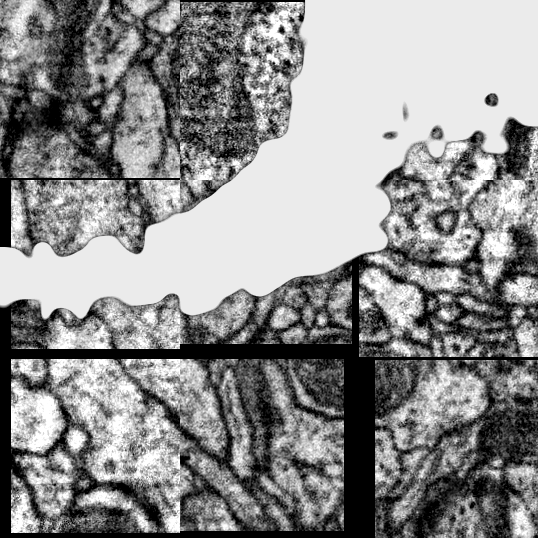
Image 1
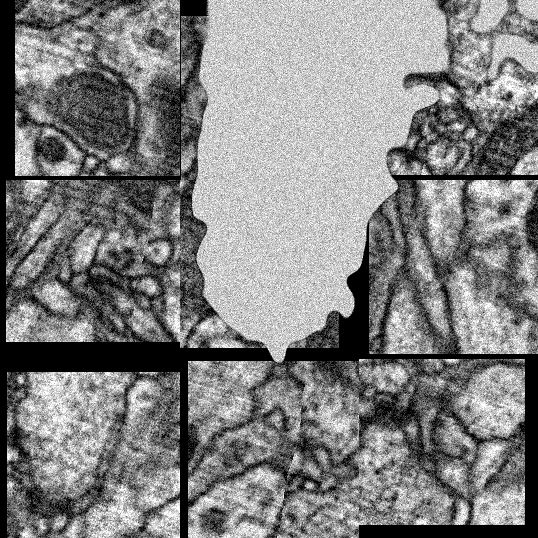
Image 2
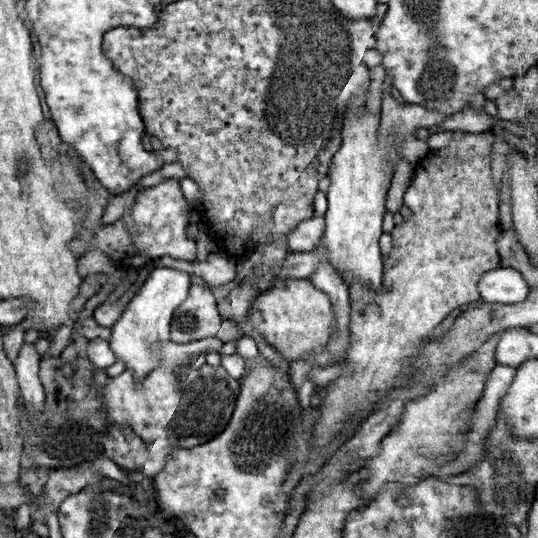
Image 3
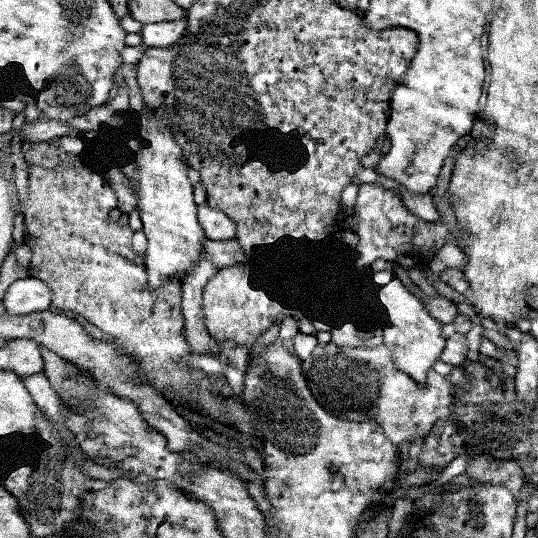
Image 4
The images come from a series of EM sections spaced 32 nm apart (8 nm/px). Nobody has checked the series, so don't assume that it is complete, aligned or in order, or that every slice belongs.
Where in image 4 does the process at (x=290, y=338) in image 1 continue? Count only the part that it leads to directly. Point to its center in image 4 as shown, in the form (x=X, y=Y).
(x=305, y=344)

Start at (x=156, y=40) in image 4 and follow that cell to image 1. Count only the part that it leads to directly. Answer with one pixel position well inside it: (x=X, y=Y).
(x=165, y=21)

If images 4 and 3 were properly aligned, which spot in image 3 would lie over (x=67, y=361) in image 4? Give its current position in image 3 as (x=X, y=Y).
(x=471, y=354)

